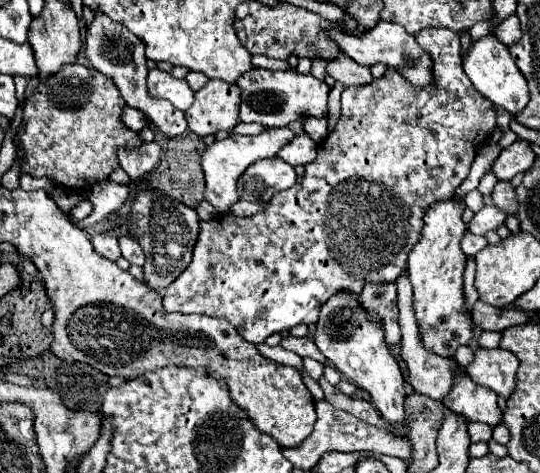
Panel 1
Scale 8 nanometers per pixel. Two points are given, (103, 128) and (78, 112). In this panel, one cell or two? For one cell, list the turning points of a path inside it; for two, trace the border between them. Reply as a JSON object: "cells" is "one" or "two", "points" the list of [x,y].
{"cells":"one","points":[[87,127]]}

